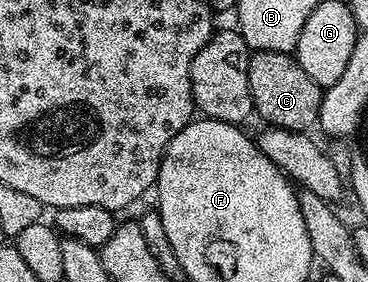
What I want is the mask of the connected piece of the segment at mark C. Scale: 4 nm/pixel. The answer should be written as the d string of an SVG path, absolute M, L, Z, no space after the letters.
M252 51L247 73L249 74L249 90L255 103L255 112L261 119L267 120L263 122L272 128L284 128L294 132L307 132L318 125L324 89L319 88L317 82L313 82L313 78L305 74L305 70L301 70L294 55L285 52Z

